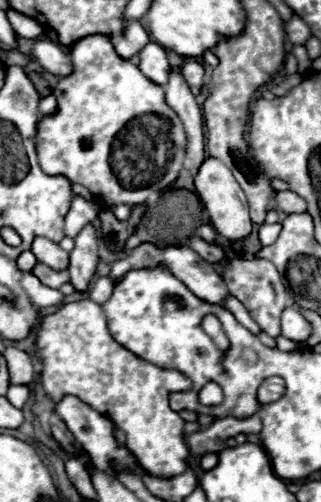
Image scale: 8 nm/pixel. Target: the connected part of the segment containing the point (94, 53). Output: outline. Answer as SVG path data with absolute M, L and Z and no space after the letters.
M84 36L70 48L74 72L60 78L54 88L58 100L58 112L40 120L40 134L36 136L36 150L40 168L46 174L62 174L70 182L86 186L92 194L100 196L104 204L114 208L116 204L144 204L148 196L144 192L124 192L120 180L112 168L108 168L108 152L116 132L120 132L136 116L155 113L172 122L172 132L184 130L181 120L166 104L162 86L148 80L136 64L116 54L108 36Z

